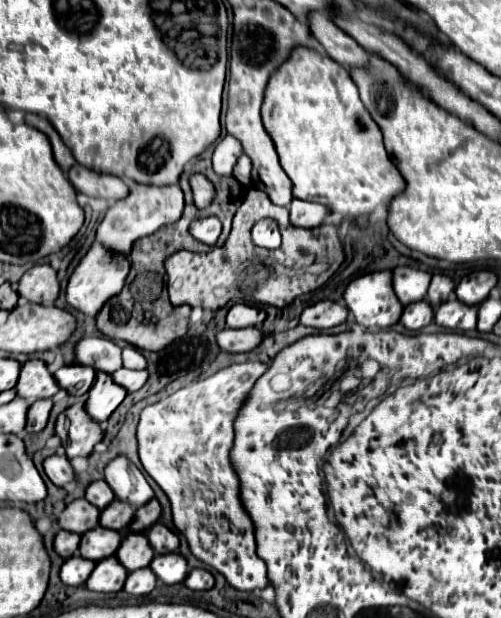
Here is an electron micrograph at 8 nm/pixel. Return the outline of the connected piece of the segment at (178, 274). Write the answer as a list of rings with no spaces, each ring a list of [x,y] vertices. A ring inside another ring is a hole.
[[[252,188],[243,199],[242,206],[238,207],[228,240],[222,248],[214,248],[208,254],[176,252],[166,260],[170,302],[174,306],[188,304],[218,310],[226,306],[228,300],[238,298],[244,302],[260,302],[284,308],[296,296],[320,288],[340,268],[342,262],[344,250],[338,238],[336,224],[322,224],[318,228],[296,228],[290,224],[288,208],[274,206],[264,192]],[[262,218],[274,218],[280,224],[282,246],[278,250],[260,250],[252,244],[250,230]],[[258,264],[262,264],[262,272],[260,268],[256,268]]]

